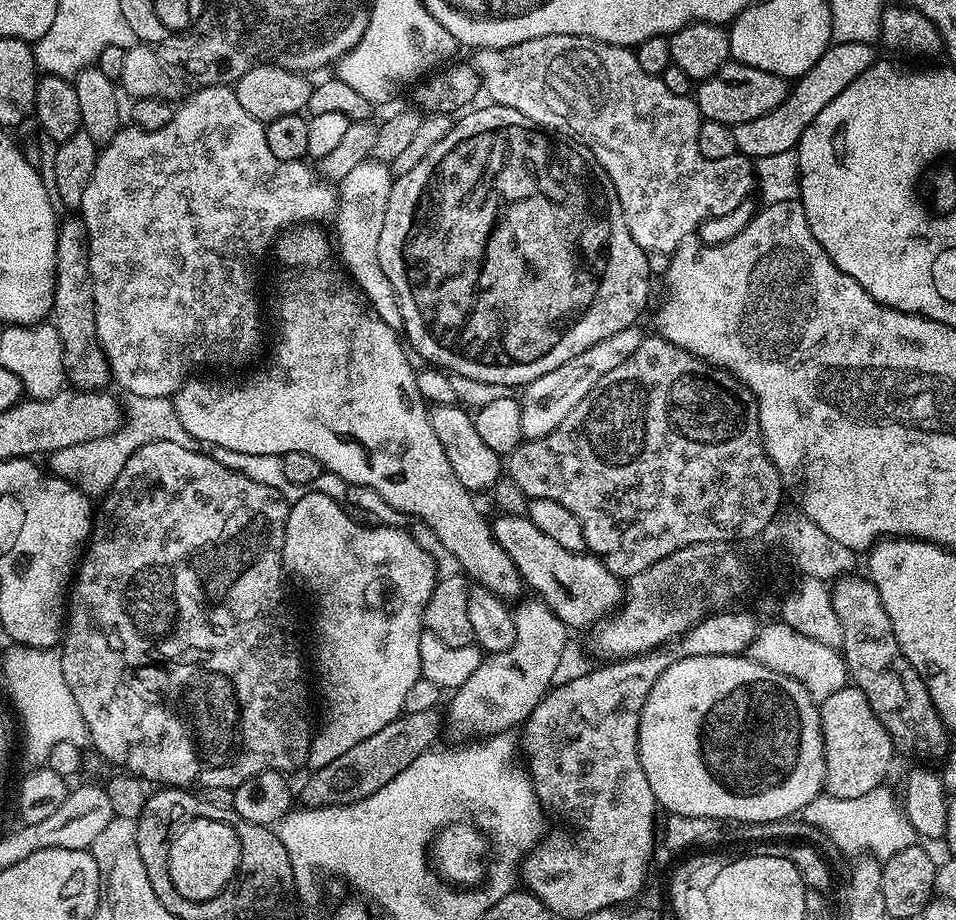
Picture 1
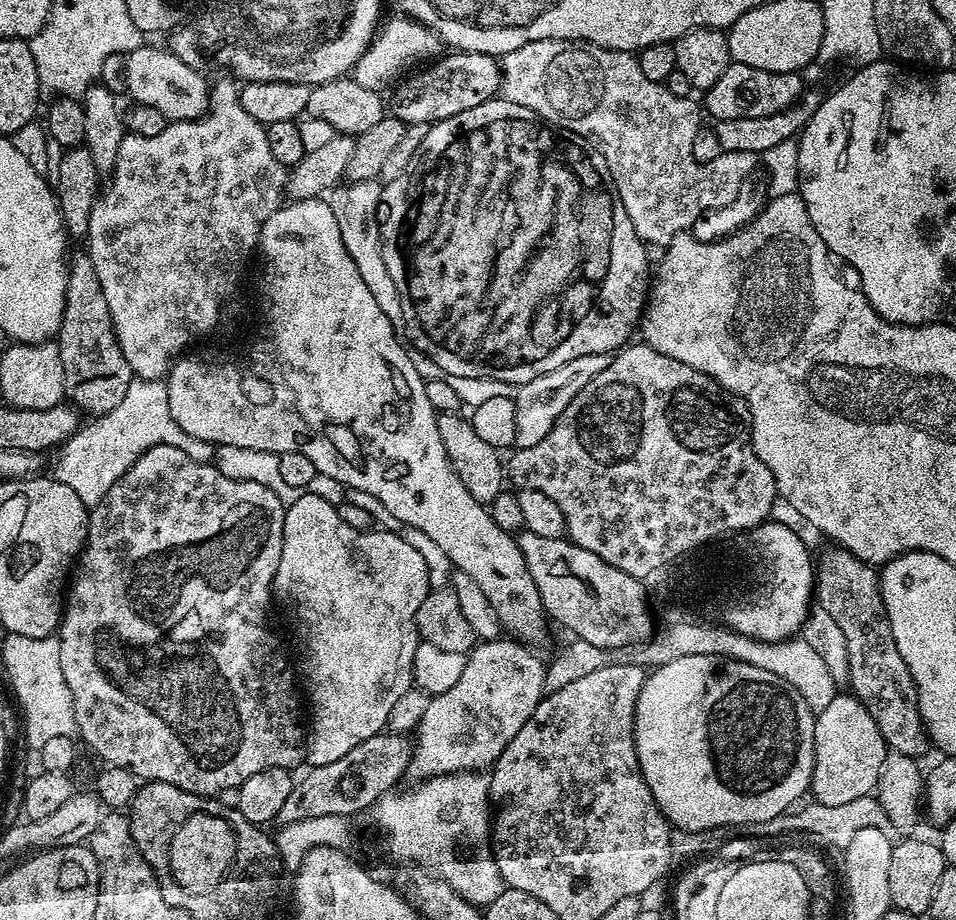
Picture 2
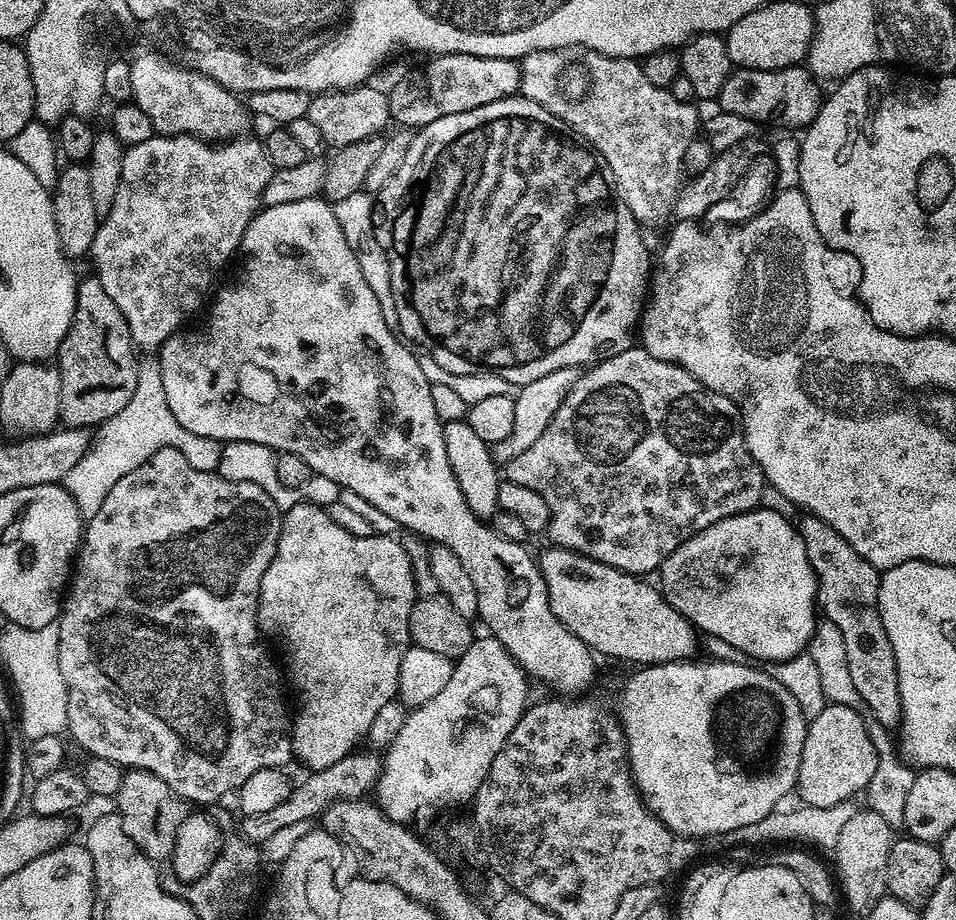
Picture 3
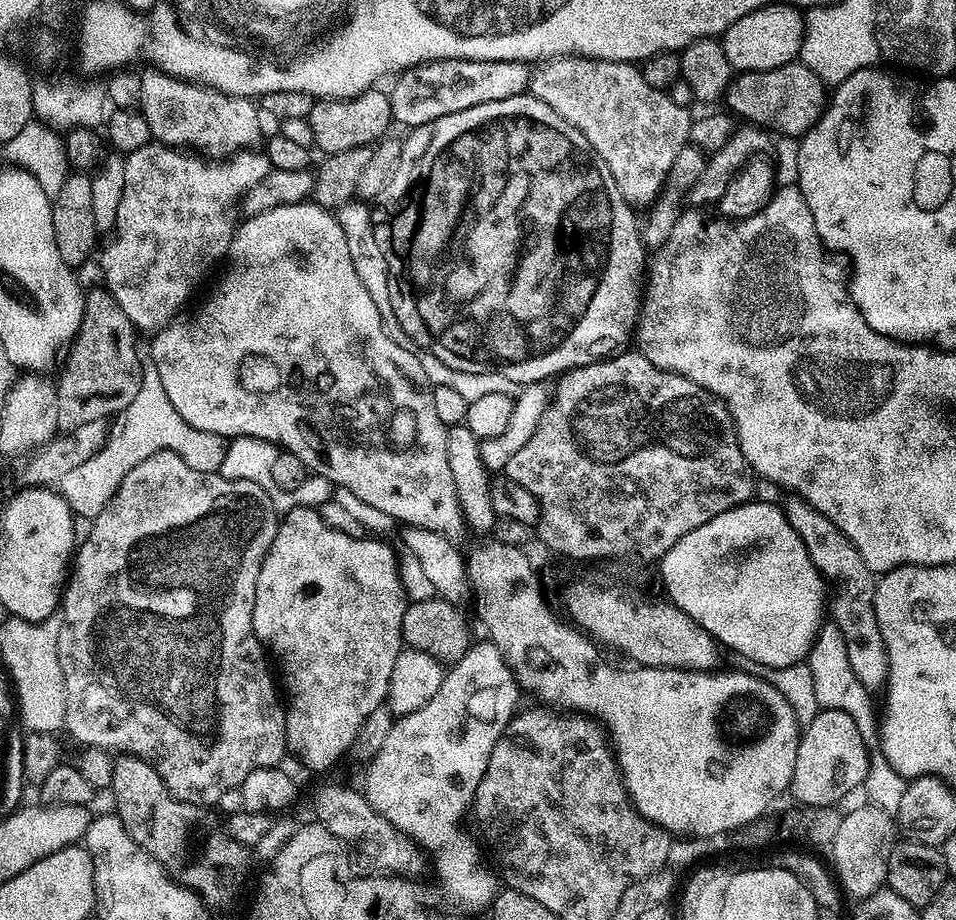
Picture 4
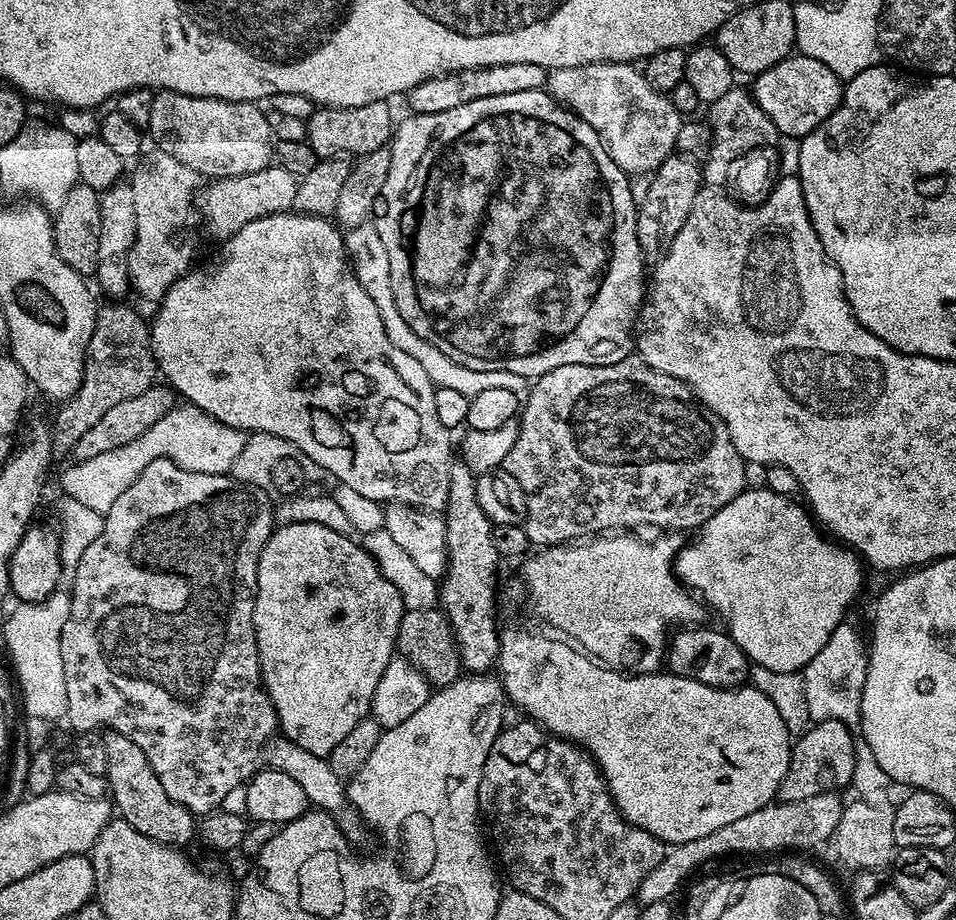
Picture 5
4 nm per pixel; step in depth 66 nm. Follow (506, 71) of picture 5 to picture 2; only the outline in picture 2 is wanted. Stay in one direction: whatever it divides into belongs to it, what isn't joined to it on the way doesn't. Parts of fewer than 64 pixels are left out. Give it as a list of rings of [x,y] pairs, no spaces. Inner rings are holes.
[[[452,50],[447,54],[441,55],[423,70],[405,75],[391,89],[391,92],[393,91],[392,100],[390,96],[391,115],[400,119],[404,125],[431,126],[438,120],[445,120],[454,114],[462,114],[462,110],[474,110],[474,106],[482,106],[482,102],[493,99],[500,92],[502,73],[500,60],[497,57],[485,52],[459,50]],[[424,70],[425,72],[420,72]]]

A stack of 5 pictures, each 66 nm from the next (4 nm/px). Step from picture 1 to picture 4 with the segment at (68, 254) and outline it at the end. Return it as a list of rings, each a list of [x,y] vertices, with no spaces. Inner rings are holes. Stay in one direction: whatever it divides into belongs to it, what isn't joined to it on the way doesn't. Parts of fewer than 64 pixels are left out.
[[[100,286],[84,297],[84,313],[76,338],[67,349],[64,373],[55,381],[58,394],[58,429],[61,433],[78,430],[86,422],[112,418],[134,402],[144,377],[142,359],[136,349],[136,325],[126,318],[107,287]]]

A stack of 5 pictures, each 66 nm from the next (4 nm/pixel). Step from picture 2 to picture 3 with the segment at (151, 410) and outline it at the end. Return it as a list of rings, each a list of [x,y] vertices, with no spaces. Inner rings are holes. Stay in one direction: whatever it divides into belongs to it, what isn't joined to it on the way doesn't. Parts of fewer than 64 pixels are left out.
[[[155,355],[139,361],[140,377],[138,386],[134,386],[134,394],[118,414],[114,414],[103,424],[99,425],[97,434],[91,441],[90,447],[74,466],[65,474],[62,486],[74,498],[81,517],[87,518],[98,514],[98,506],[110,494],[114,482],[118,478],[126,478],[130,470],[142,466],[160,448],[178,450],[194,466],[194,470],[217,471],[220,467],[221,441],[206,438],[202,434],[190,434],[186,426],[178,424],[178,418],[170,414],[170,406],[166,402],[166,390],[160,385],[160,362]]]

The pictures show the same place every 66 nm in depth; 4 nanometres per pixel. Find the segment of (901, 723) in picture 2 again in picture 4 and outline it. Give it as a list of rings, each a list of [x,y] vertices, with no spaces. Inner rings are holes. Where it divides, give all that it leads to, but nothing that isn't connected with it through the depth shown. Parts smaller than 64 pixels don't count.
[[[795,494],[787,495],[782,502],[784,513],[787,516],[787,521],[790,522],[795,532],[802,538],[803,544],[806,546],[807,553],[810,554],[810,560],[821,572],[821,575],[827,579],[834,579],[840,582],[840,590],[837,592],[833,602],[830,602],[830,616],[832,622],[842,631],[842,636],[846,638],[846,650],[849,655],[850,666],[854,669],[854,674],[864,688],[875,690],[876,687],[883,687],[888,676],[888,655],[885,652],[885,643],[882,642],[881,631],[878,630],[877,612],[874,610],[873,600],[876,593],[876,576],[866,566],[865,560],[859,554],[857,548],[843,534],[842,530],[826,518],[821,511],[806,502],[800,496]]]

